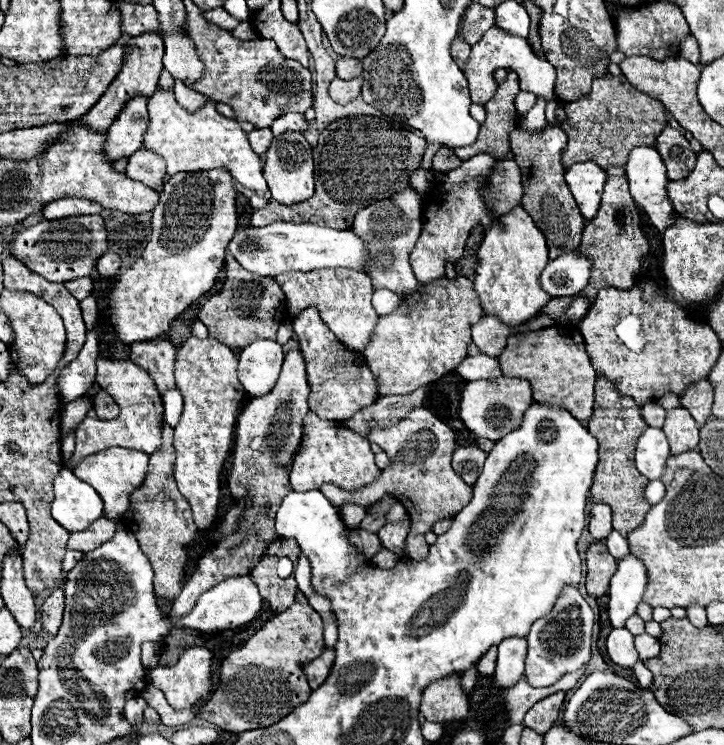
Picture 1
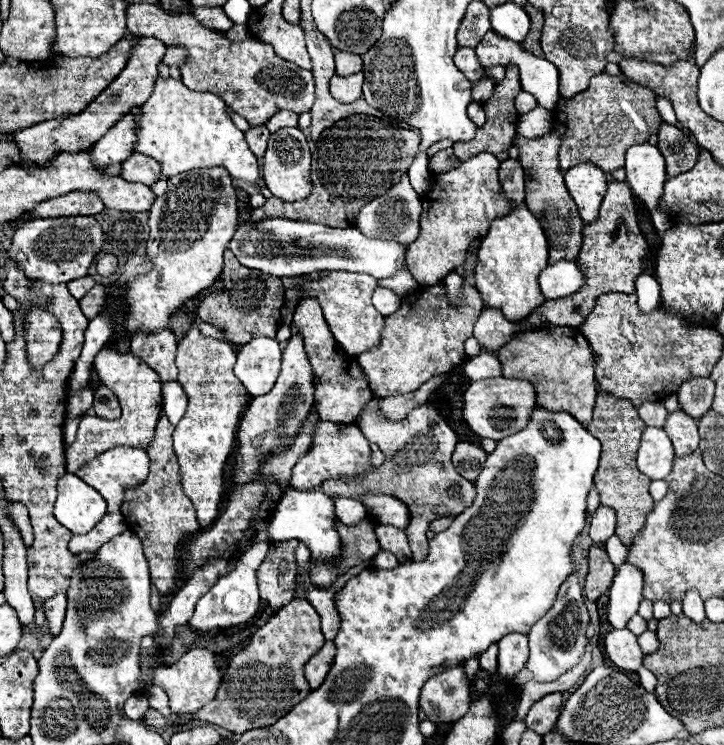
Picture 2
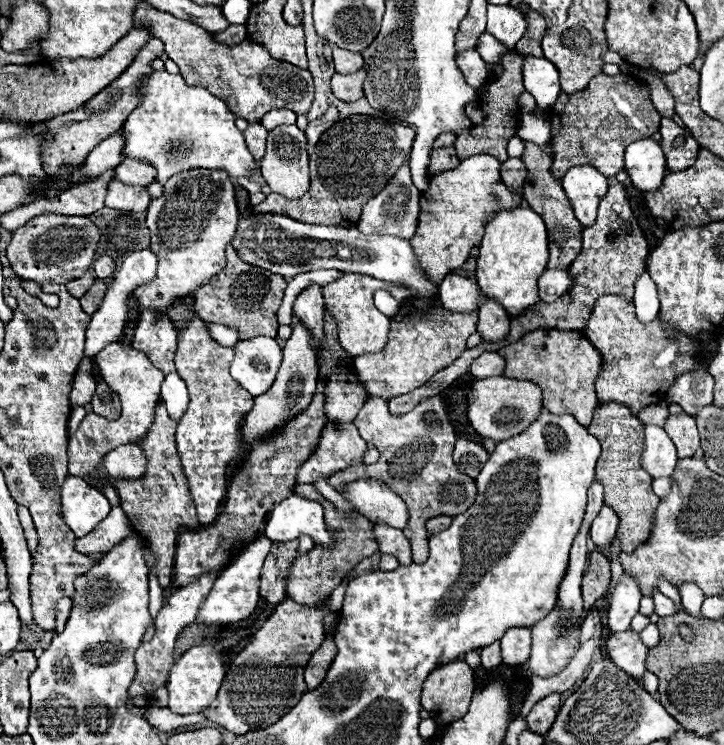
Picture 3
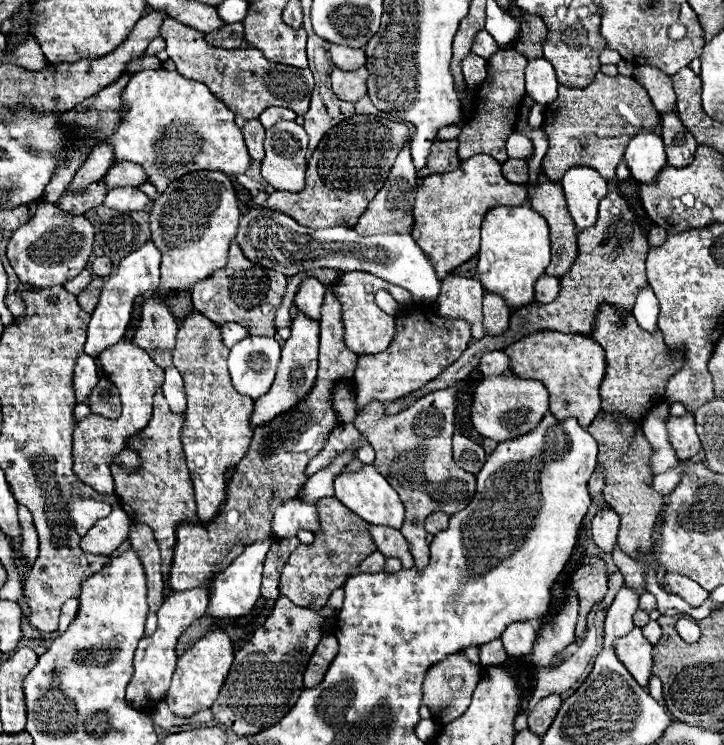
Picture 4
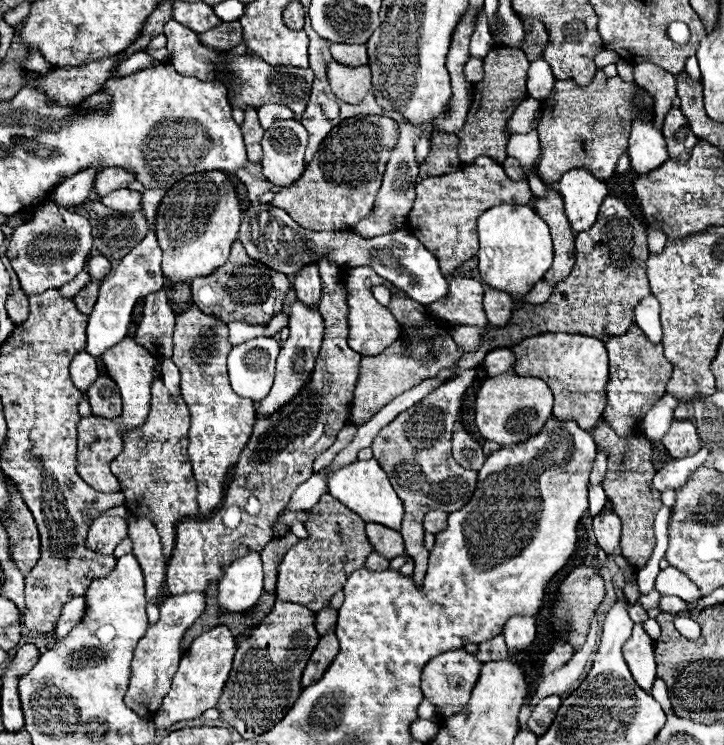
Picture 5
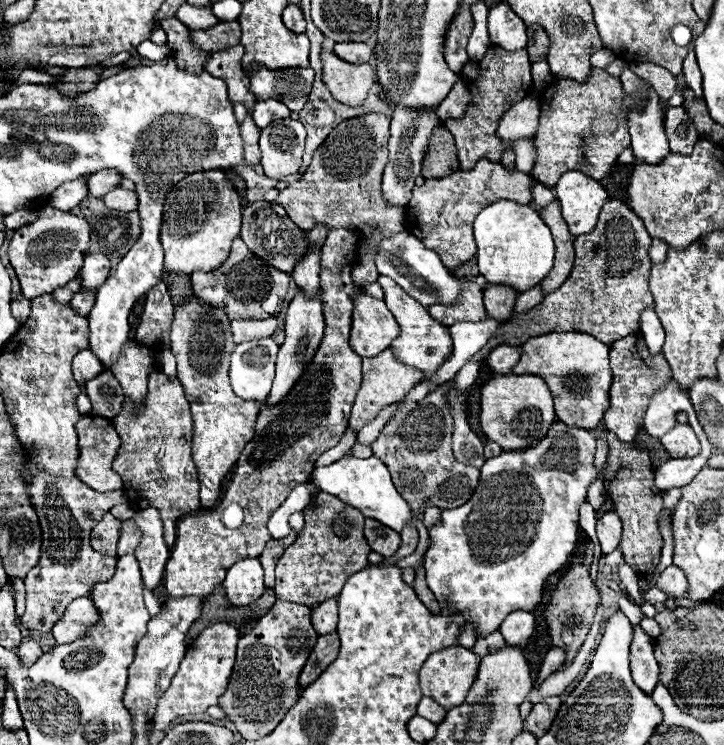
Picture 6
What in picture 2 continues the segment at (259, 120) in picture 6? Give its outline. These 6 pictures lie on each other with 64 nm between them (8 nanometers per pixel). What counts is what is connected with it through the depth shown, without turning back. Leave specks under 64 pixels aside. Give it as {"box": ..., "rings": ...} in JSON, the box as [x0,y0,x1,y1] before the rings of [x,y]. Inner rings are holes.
{"box":[266,110,298,132],"rings":[[[280,110],[268,120],[266,126],[270,132],[278,132],[280,128],[298,128],[298,114],[290,110]]]}

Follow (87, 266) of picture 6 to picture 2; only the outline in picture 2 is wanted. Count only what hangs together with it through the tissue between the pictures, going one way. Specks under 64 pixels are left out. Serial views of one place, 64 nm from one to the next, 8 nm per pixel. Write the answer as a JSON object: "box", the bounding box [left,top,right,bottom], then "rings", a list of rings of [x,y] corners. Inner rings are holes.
{"box":[96,254,118,276],"rings":[[[104,254],[96,262],[96,270],[100,276],[110,276],[116,272],[116,268],[118,268],[118,258],[114,254]]]}

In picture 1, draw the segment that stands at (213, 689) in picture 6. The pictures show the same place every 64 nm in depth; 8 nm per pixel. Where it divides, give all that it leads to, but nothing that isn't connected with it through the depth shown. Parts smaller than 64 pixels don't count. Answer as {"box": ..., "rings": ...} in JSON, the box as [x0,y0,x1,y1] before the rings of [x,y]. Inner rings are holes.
{"box":[148,648,212,708],"rings":[[[188,648],[172,668],[154,668],[148,680],[162,690],[172,708],[192,708],[200,698],[212,690],[210,678],[212,654],[208,648]]]}

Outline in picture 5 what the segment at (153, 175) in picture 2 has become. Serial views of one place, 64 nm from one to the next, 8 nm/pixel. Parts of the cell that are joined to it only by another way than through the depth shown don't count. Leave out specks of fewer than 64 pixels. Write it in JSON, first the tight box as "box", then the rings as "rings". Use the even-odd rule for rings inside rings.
{"box":[94,168,136,196],"rings":[[[104,168],[94,182],[94,188],[98,192],[98,196],[106,196],[112,190],[130,186],[130,182],[136,180],[136,174],[126,170],[126,168]]]}

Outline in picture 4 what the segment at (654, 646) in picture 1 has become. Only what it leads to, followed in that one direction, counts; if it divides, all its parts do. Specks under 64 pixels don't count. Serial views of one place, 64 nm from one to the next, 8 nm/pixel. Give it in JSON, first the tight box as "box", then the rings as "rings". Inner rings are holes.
{"box":[642,620,662,644],"rings":[[[652,620],[642,628],[642,632],[650,644],[656,644],[662,635],[660,625]]]}

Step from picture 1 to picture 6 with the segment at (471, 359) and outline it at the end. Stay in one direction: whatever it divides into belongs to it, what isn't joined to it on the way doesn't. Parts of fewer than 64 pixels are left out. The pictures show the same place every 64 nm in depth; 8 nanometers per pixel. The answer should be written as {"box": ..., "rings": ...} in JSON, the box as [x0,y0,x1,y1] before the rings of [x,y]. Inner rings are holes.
{"box":[486,344,520,374],"rings":[[[504,344],[504,346],[498,346],[490,352],[490,356],[486,358],[486,364],[496,374],[510,374],[510,370],[516,366],[518,360],[520,360],[518,348]]]}

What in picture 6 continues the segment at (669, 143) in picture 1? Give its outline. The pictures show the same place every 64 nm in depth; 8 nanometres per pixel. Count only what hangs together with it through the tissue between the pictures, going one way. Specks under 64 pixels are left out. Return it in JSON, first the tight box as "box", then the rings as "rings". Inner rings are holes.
{"box":[664,106,700,156],"rings":[[[682,106],[666,110],[664,130],[666,130],[666,136],[670,140],[670,150],[674,154],[686,154],[686,156],[692,154],[692,148],[700,136],[696,134],[692,120],[684,112]]]}

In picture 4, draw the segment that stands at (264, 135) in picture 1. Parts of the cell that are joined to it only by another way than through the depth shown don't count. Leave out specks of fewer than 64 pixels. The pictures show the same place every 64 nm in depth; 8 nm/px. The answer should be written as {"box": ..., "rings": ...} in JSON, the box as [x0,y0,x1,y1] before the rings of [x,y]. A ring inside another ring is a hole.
{"box":[242,120,266,160],"rings":[[[248,120],[246,126],[242,128],[244,142],[248,146],[248,152],[252,160],[262,160],[264,158],[264,134],[266,130],[262,128],[260,120]]]}

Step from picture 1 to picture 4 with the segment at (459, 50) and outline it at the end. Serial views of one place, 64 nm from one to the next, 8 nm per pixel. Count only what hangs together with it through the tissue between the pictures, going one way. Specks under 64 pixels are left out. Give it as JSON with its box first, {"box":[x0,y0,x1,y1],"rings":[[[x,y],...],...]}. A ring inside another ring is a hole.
{"box":[462,54,487,88],"rings":[[[468,54],[462,60],[462,73],[467,85],[470,88],[477,88],[486,78],[487,62],[484,62],[480,56],[476,54]]]}

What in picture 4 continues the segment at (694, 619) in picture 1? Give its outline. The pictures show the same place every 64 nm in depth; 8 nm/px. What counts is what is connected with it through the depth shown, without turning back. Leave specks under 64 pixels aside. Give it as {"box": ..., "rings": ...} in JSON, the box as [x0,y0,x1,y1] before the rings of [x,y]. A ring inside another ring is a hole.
{"box":[666,574,708,608],"rings":[[[666,574],[666,584],[672,588],[674,594],[678,594],[682,600],[686,600],[692,608],[698,608],[706,598],[708,594],[690,578],[684,578],[680,574]]]}

